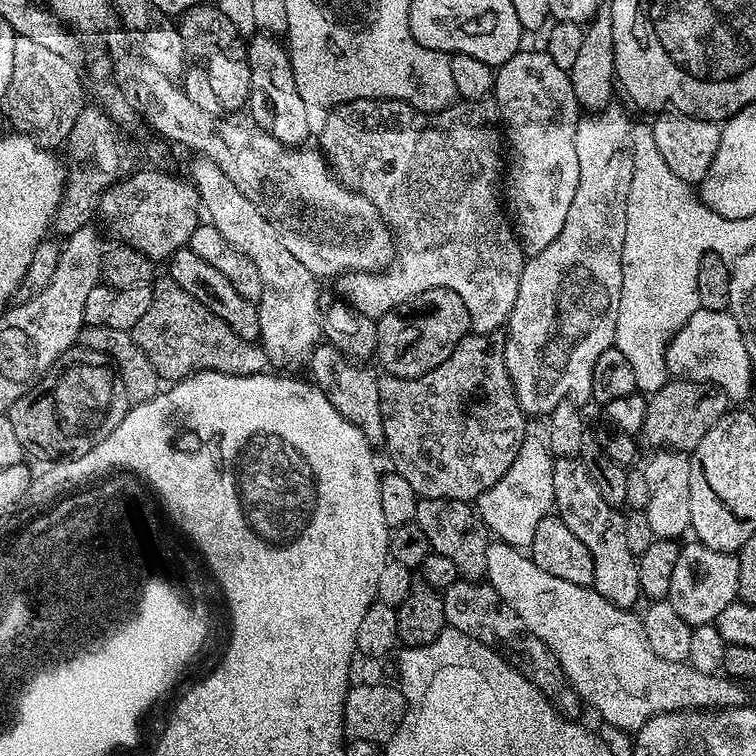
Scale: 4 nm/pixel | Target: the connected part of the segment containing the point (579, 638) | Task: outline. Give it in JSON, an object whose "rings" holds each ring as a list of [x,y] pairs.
{"rings":[[[525,438],[516,453],[514,467],[475,501],[474,507],[484,527],[495,539],[497,536],[504,543],[492,542],[488,545],[487,583],[491,584],[494,590],[498,590],[498,594],[502,594],[504,601],[514,609],[518,618],[522,618],[522,622],[526,622],[528,629],[538,634],[538,638],[542,638],[546,646],[550,646],[554,658],[558,658],[566,678],[572,683],[573,690],[580,695],[581,701],[587,707],[589,704],[612,728],[621,728],[624,732],[635,734],[652,716],[685,710],[719,710],[737,707],[738,686],[734,680],[724,674],[707,676],[694,670],[687,662],[679,664],[670,662],[666,658],[658,658],[658,654],[654,654],[654,650],[648,645],[649,633],[645,629],[644,621],[635,611],[606,602],[606,598],[602,598],[602,594],[598,594],[593,587],[574,586],[574,582],[565,582],[563,578],[554,578],[554,574],[546,574],[546,570],[542,570],[533,562],[531,555],[524,553],[523,556],[516,549],[531,549],[538,522],[542,522],[542,518],[553,511],[553,459],[543,439]]]}

